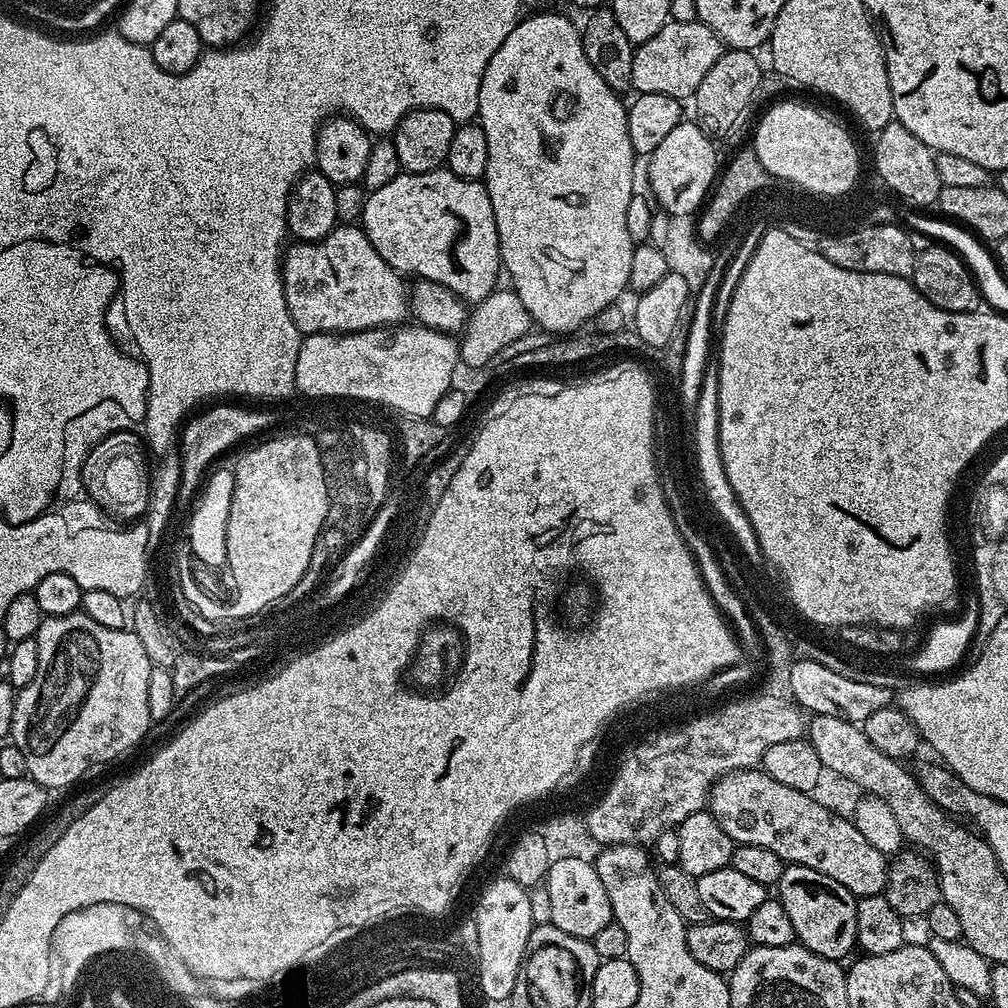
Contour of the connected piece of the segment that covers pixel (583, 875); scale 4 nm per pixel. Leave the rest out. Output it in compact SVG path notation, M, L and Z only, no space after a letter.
M581 858L554 861L548 867L546 885L551 901L551 924L558 926L558 930L566 930L571 936L591 938L602 926L613 923L610 898L606 898L606 886L602 886L602 878L598 878L595 863Z

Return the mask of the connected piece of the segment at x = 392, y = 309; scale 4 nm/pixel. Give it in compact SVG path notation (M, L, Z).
M337 226L325 240L289 243L282 256L282 275L290 318L294 318L294 326L304 336L319 332L365 332L371 328L399 326L409 319L409 285L404 285L405 277L374 250L363 227Z

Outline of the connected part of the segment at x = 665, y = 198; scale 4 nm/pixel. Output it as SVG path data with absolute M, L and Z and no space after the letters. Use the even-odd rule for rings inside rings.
M681 122L678 126L674 126L674 130L670 130L670 134L666 134L666 138L658 146L658 150L654 150L651 156L647 157L648 164L648 184L652 187L651 195L656 195L655 203L668 216L676 215L693 215L707 201L717 179L718 164L716 168L716 148L717 145L705 134L700 125L695 122Z

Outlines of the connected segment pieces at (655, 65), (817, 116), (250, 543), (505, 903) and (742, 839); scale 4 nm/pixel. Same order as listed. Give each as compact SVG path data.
M669 19L668 23L646 42L642 42L632 54L632 88L637 93L666 94L681 102L695 97L702 78L706 78L710 66L726 50L726 45L700 20Z
M792 100L780 103L769 107L773 108L756 128L754 147L762 166L778 179L797 180L798 186L813 188L818 194L834 194L840 188L856 185L853 177L862 170L862 163L851 134L808 104L795 104Z
M311 435L276 436L249 452L234 463L234 490L227 501L226 572L232 575L236 601L232 612L236 616L256 616L275 600L291 597L298 578L310 566L310 554L320 539L320 531L328 513L328 487L320 457L320 445Z
M501 878L485 886L484 893L481 894L480 901L476 904L474 919L478 926L479 945L475 959L480 963L480 992L488 1000L507 1001L514 990L514 982L518 982L518 974L526 956L526 942L534 927L528 894L529 889L518 886L518 882Z
M759 767L731 772L717 780L706 808L718 826L730 834L733 845L766 846L766 850L774 850L788 864L810 866L810 870L834 878L834 882L846 886L857 898L879 896L884 891L889 857L870 846L847 815L820 806L807 792L790 790L782 782L774 782Z

